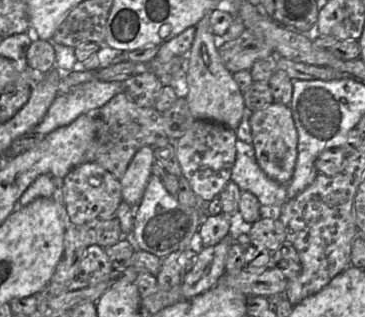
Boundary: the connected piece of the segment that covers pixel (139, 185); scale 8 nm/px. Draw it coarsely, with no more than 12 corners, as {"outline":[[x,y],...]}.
{"outline":[[141,147],[120,179],[122,199],[142,201],[152,175],[153,149]]}

